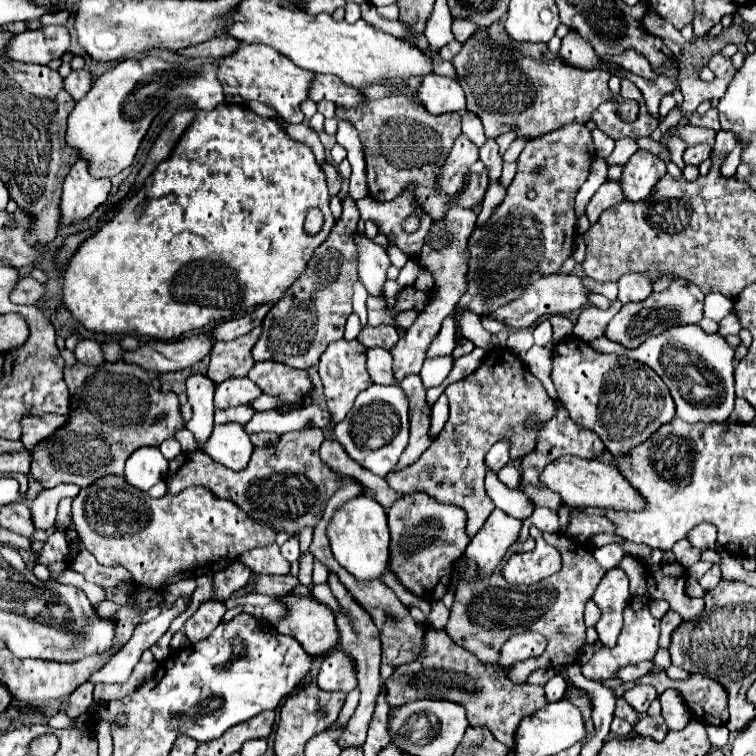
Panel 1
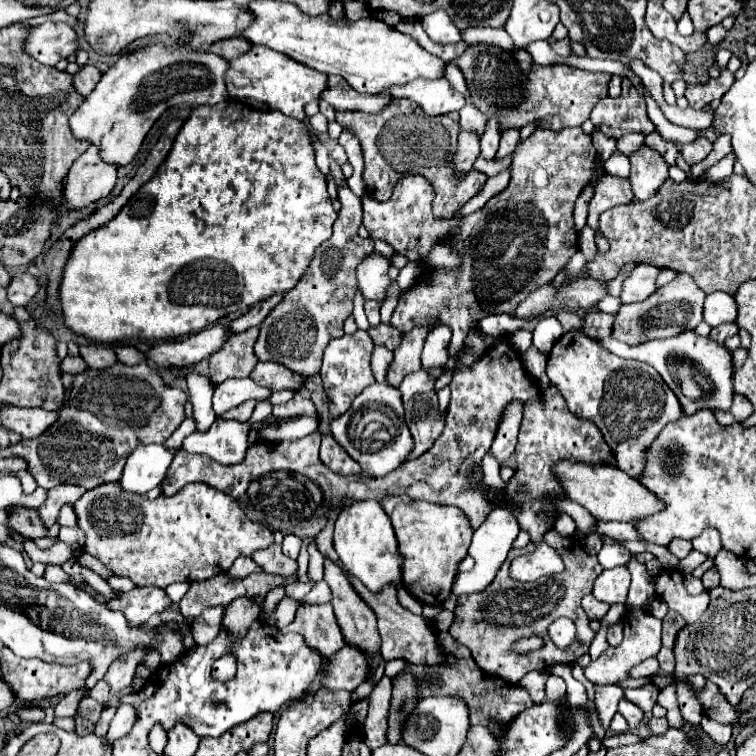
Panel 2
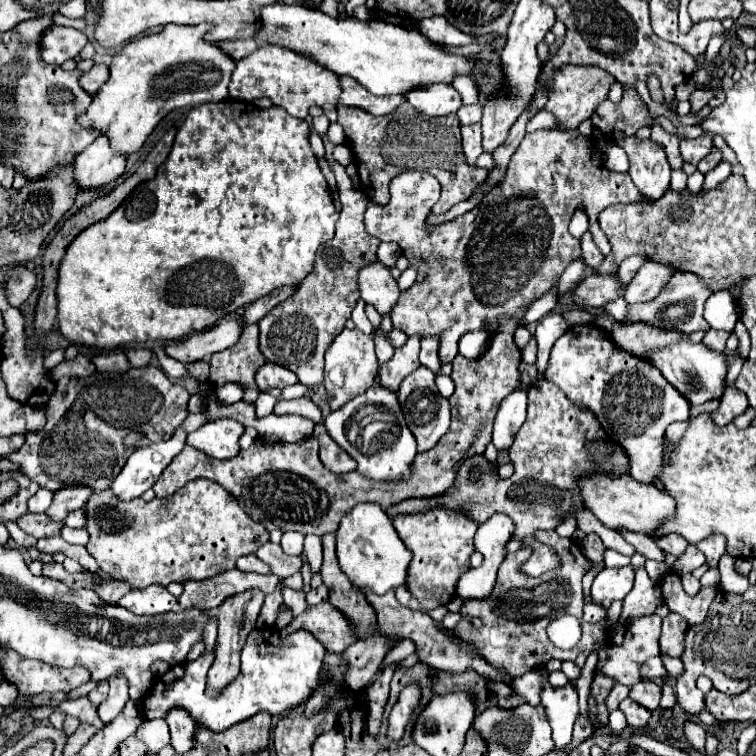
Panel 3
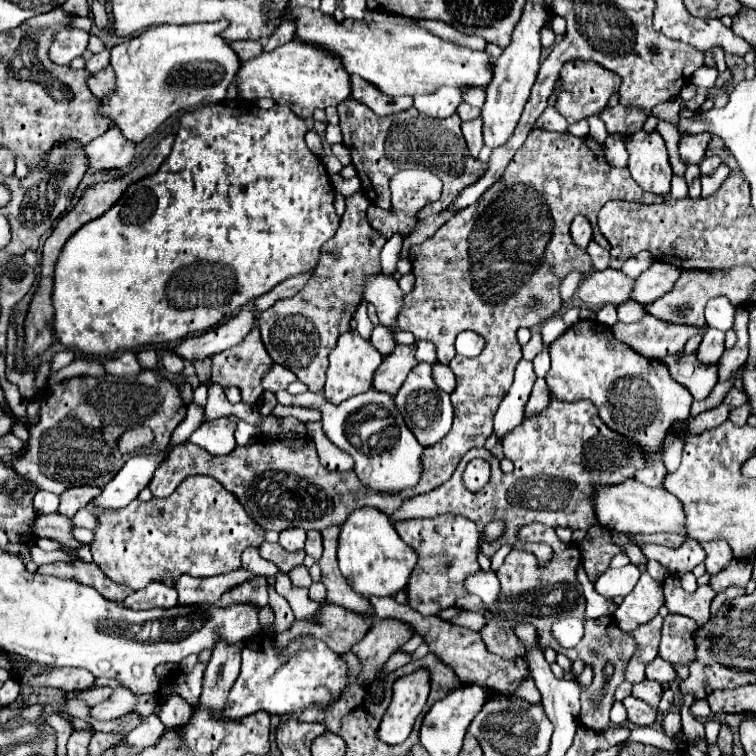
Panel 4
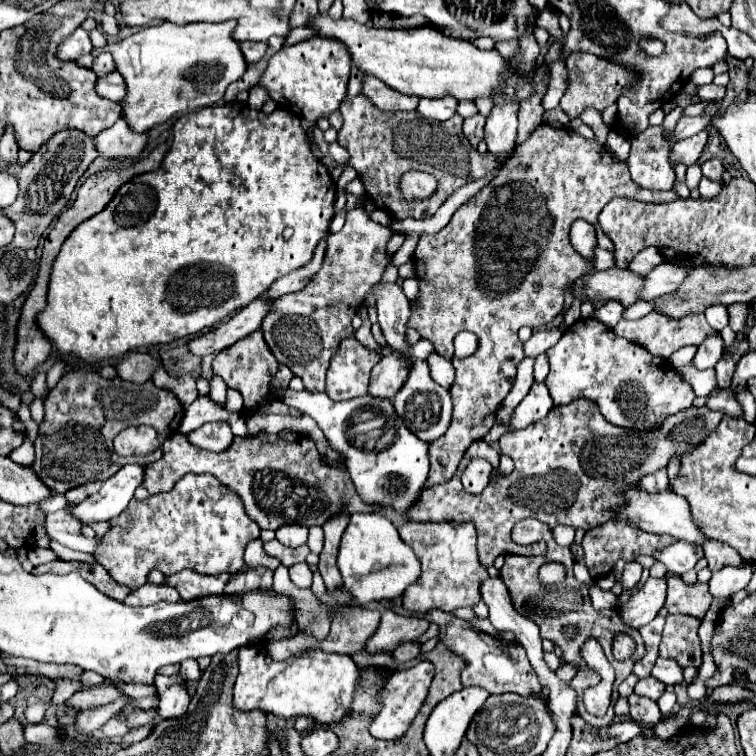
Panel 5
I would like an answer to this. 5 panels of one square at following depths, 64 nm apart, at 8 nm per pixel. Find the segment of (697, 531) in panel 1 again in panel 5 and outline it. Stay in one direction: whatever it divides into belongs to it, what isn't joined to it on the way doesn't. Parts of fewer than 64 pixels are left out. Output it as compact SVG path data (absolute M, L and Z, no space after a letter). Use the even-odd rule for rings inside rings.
M718 540L704 542L704 556L706 556L712 572L716 572L723 566L742 566L744 564L742 556L732 546L718 542Z

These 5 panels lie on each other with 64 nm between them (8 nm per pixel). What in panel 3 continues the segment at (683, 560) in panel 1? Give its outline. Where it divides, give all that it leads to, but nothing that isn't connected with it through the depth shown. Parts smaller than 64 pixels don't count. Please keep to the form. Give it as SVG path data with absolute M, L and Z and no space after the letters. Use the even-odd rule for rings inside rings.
M666 534L666 536L658 536L654 538L654 542L664 548L668 554L672 556L680 556L684 552L684 548L688 546L688 542L680 536L680 534Z

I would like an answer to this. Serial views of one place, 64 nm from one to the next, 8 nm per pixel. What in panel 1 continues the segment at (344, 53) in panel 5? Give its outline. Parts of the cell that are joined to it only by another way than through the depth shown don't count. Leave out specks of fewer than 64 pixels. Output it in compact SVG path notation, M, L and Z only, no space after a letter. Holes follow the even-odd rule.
M242 44L232 56L220 58L218 70L218 80L224 86L224 94L238 94L244 100L258 100L274 108L290 124L300 124L304 120L300 102L308 100L314 78L316 74L292 64L292 60L280 56L280 52L268 48L266 44Z

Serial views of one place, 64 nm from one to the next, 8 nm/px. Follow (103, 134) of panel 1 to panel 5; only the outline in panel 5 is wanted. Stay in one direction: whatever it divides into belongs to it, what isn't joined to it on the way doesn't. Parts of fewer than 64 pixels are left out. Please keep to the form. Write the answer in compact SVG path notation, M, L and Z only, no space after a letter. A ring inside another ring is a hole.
M170 20L158 26L140 28L122 42L110 44L108 50L116 60L116 68L128 84L128 96L122 112L136 132L146 132L174 114L192 112L222 100L228 84L242 78L246 60L240 44L232 38L236 20L228 22L190 22L174 24Z

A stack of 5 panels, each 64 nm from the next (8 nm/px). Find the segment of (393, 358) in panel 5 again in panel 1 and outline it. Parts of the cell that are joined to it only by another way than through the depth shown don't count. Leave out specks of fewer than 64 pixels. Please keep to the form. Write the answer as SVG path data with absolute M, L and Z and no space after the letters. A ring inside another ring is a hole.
M452 206L446 216L442 220L436 222L436 228L432 228L432 232L428 234L428 240L420 252L420 264L424 268L428 268L436 280L434 290L436 296L434 300L426 306L426 310L420 314L420 318L416 320L416 324L406 330L406 334L398 340L398 344L390 350L390 354L394 356L394 378L396 382L400 382L406 374L418 374L424 362L424 352L428 348L428 340L432 340L432 336L436 336L436 332L440 330L442 320L452 312L452 308L456 306L456 300L462 296L464 292L464 276L466 276L466 262L468 262L468 252L466 252L466 240L474 228L476 214L466 210L466 208L456 208Z

